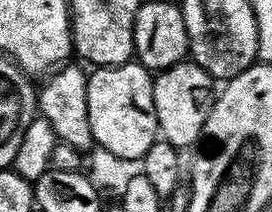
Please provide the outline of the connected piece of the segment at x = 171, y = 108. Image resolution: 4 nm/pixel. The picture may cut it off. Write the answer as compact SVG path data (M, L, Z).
M184 61L173 65L169 69L158 72L153 79L153 105L157 113L157 121L159 122L159 133L164 143L172 143L178 148L194 148L198 144L203 126L205 125L205 117L211 111L211 104L217 94L216 88L213 86L213 80L209 73L205 73L205 69L201 69L197 64L190 61Z

